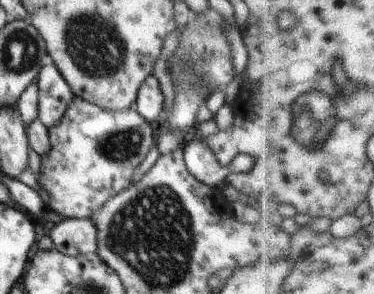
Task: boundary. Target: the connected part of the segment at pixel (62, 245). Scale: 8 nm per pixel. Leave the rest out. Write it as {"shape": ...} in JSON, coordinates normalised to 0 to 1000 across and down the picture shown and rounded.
{"shape":[[[168,745],[147,765],[131,765],[128,789],[147,850],[182,871],[259,857],[262,782],[243,745]]]}

